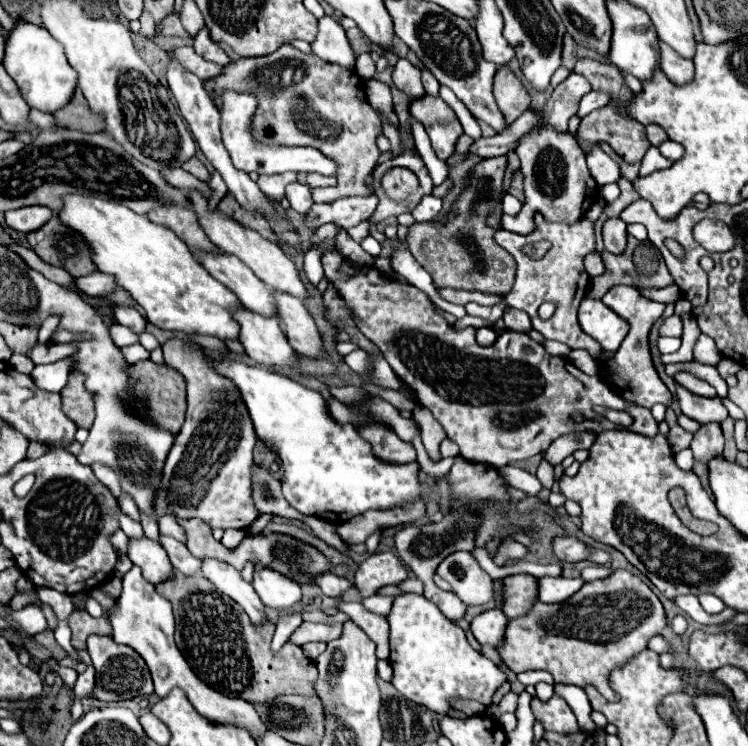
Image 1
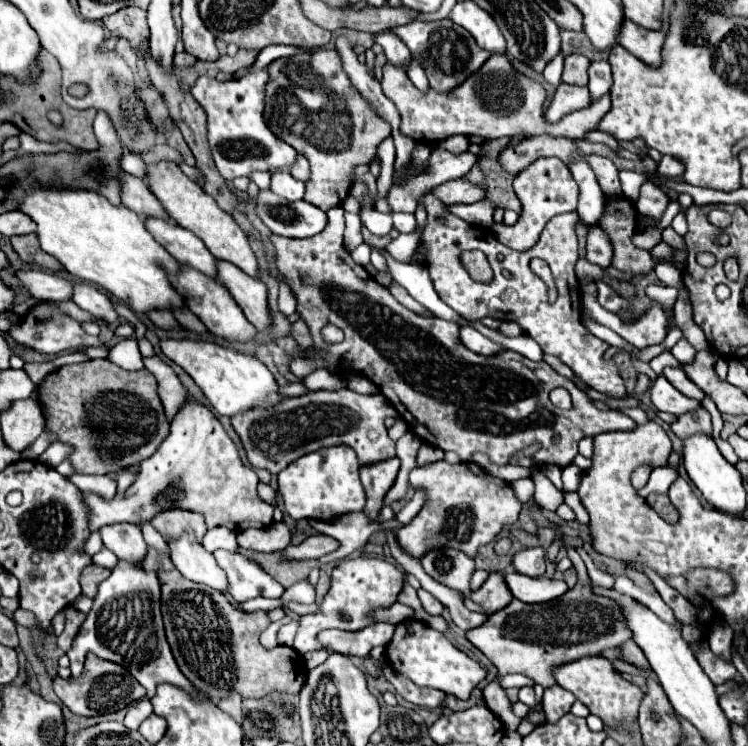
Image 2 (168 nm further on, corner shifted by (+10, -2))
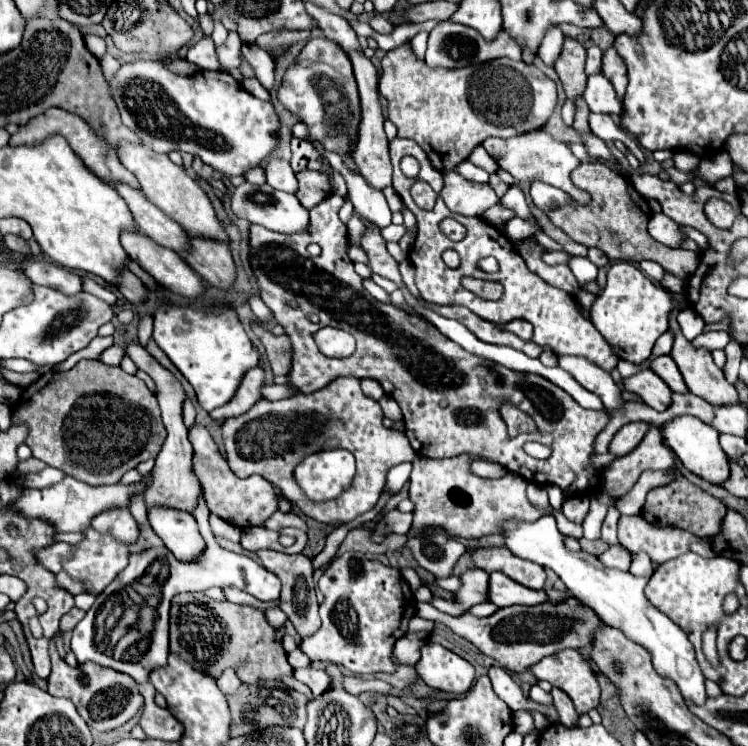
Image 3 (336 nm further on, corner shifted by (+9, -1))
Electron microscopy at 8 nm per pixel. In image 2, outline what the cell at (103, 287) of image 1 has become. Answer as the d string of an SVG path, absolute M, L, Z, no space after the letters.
M16 271L20 285L36 301L68 301L72 297L72 283L58 275L44 271Z

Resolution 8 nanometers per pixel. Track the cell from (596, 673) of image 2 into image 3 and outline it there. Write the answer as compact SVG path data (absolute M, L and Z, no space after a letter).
M563 650L547 656L533 668L537 680L547 680L573 700L577 712L589 712L601 702L601 688L591 664L577 650Z

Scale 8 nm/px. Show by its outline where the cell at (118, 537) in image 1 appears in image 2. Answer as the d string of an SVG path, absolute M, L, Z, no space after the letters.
M94 531L86 541L84 541L84 545L82 545L82 551L86 553L86 555L96 555L98 551L100 551L100 547L102 547L102 539L100 539L100 535L98 535L98 531Z

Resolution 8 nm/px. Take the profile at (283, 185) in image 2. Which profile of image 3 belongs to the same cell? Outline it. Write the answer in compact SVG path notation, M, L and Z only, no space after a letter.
M271 158L265 166L265 176L267 176L267 184L275 190L281 192L289 192L295 194L295 190L299 188L299 182L295 178L295 172L291 170L289 162L279 160L279 158Z

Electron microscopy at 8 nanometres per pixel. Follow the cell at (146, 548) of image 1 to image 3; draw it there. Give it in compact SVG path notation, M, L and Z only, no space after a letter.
M127 508L107 510L95 516L91 526L101 534L113 536L115 540L119 540L125 546L131 546L139 540L139 526Z

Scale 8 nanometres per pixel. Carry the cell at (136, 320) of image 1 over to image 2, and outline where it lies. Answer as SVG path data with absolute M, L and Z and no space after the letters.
M74 283L72 301L74 301L80 309L84 309L84 311L100 317L100 319L104 319L106 323L114 323L114 321L118 319L114 307L112 307L112 301L108 299L108 295L100 293L100 289L96 289L96 287L92 287L92 285Z

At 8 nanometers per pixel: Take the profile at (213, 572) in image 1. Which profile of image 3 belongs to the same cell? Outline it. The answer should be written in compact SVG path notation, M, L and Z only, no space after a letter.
M151 508L149 522L157 536L165 542L165 546L181 562L193 562L207 548L203 536L197 530L197 522L191 514L167 508Z

